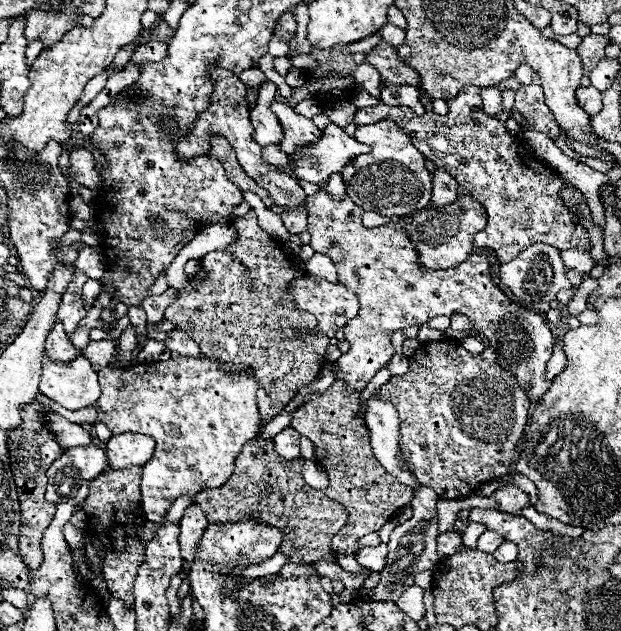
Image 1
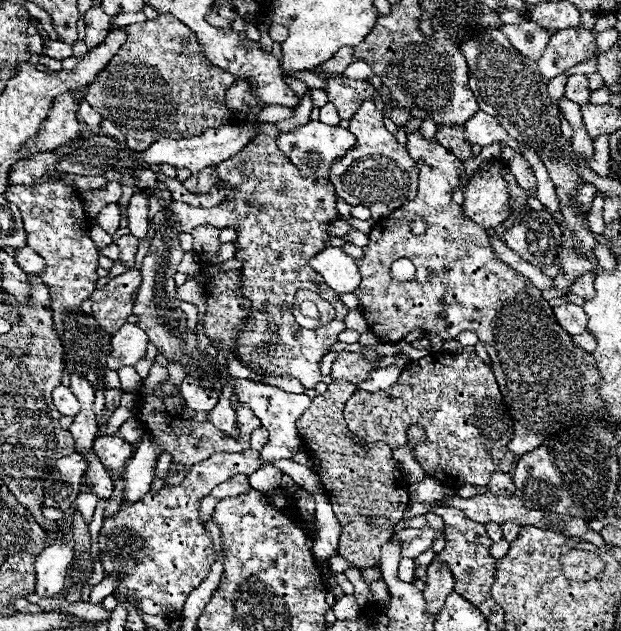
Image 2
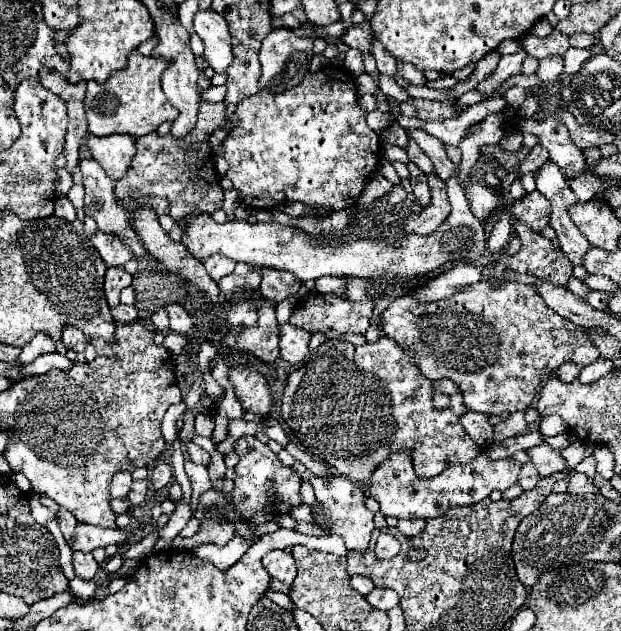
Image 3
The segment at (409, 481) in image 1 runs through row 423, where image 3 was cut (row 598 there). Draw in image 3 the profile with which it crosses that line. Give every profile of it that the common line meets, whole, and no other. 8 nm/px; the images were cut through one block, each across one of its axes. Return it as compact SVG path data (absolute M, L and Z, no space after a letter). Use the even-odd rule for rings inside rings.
M374 588L374 590L366 596L366 600L368 600L368 604L370 604L372 608L382 610L382 612L388 612L390 608L398 606L398 602L400 602L398 594L396 594L394 590L390 590L390 588Z

